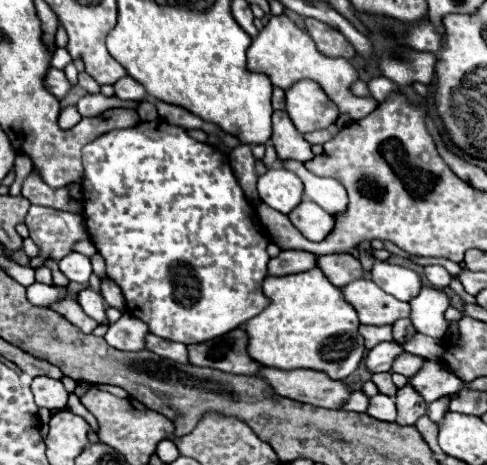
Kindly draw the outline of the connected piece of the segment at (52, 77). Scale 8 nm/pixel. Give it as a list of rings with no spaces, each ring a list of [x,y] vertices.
[[[50,68],[48,70],[48,74],[46,74],[46,86],[48,86],[48,90],[56,96],[56,98],[64,98],[66,94],[68,94],[68,90],[70,90],[70,82],[68,82],[68,78],[66,78],[66,74],[62,72],[62,70],[56,70],[56,68]]]

